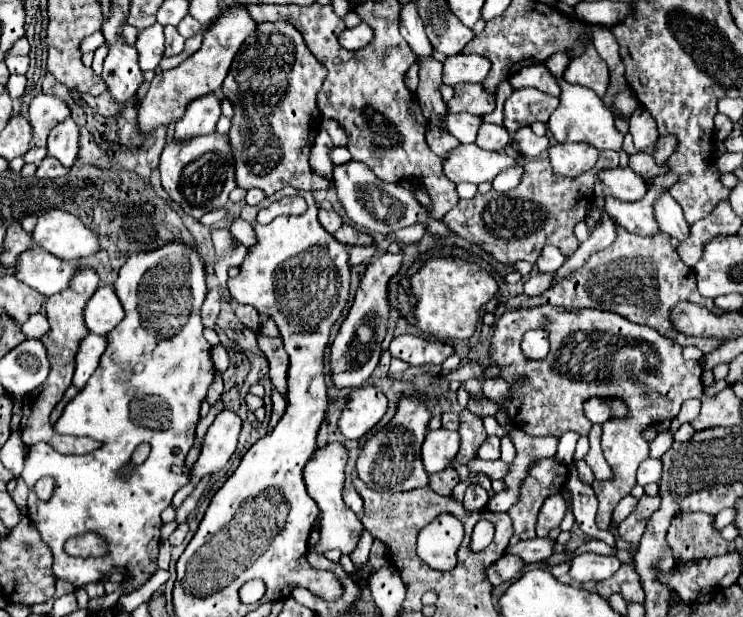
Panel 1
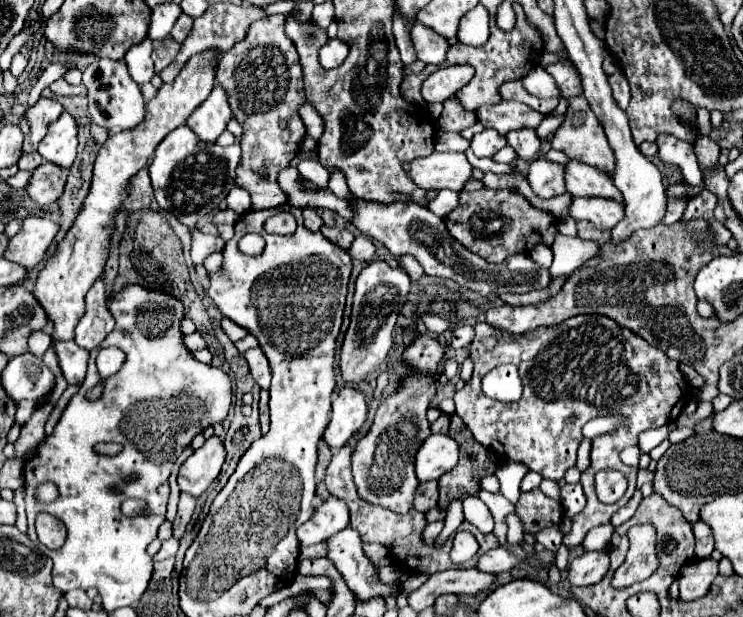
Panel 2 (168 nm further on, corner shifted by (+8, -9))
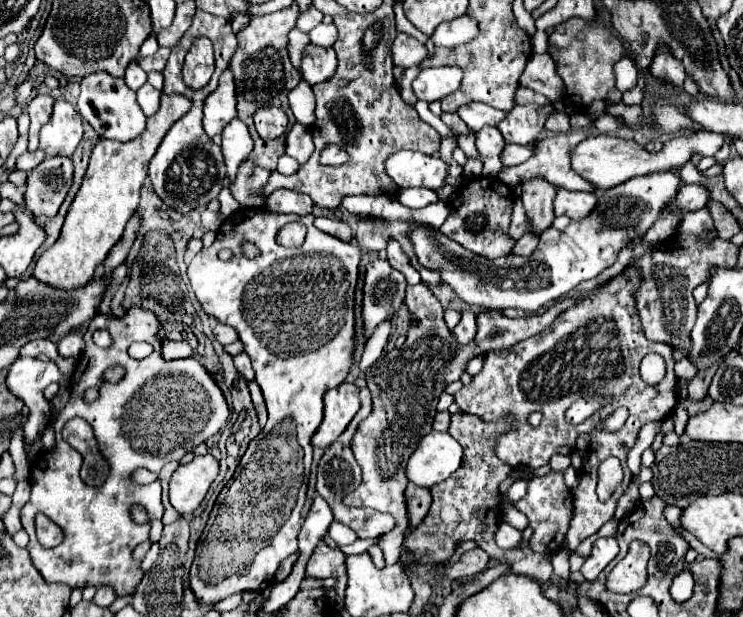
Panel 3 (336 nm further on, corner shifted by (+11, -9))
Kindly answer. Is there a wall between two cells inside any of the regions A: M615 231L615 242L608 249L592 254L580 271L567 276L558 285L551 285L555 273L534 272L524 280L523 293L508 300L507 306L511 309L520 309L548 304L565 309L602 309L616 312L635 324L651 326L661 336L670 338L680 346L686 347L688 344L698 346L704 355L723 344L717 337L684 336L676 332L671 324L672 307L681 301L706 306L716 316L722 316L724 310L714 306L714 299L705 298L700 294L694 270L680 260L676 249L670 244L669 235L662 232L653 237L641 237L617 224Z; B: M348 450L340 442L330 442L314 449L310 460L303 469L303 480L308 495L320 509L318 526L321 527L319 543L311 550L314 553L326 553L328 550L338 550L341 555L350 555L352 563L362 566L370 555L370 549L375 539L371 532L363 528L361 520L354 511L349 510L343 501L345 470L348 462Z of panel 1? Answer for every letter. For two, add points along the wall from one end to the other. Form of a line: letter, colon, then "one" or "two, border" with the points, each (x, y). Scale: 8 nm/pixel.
A: two, border (551, 286), (535, 296), (528, 296), (523, 293)
B: two, border (363, 528), (354, 548), (348, 554)

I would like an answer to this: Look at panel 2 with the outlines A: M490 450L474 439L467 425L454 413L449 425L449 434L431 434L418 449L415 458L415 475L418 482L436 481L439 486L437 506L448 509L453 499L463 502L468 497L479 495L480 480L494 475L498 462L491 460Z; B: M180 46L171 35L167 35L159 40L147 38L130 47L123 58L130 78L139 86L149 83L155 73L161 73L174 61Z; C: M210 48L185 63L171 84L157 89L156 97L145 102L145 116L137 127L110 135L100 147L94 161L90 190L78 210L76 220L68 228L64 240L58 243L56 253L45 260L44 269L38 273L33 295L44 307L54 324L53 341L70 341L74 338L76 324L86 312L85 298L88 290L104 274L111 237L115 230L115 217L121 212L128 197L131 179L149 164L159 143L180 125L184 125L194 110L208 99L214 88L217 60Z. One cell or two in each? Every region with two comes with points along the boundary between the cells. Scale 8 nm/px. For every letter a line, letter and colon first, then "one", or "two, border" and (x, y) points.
A: two, border (448, 434), (459, 446), (458, 460), (437, 482)
B: two, border (153, 40), (150, 58), (155, 72)
C: one

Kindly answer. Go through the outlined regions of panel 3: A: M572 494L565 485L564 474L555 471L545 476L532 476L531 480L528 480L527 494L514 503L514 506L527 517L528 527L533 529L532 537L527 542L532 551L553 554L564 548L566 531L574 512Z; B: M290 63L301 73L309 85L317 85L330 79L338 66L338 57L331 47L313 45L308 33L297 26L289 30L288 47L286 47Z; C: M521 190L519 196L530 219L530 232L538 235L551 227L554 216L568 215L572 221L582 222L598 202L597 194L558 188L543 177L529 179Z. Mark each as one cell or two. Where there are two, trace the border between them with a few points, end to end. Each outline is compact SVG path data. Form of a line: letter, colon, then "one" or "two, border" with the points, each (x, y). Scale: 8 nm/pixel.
A: one
B: two, border (310, 42), (304, 48), (301, 55), (301, 72)
C: two, border (557, 187), (553, 200), (554, 215)

